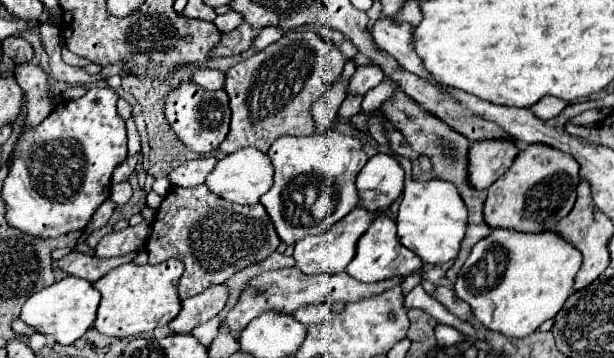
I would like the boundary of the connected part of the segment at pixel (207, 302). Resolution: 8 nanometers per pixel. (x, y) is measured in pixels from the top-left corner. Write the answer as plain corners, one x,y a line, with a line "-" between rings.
212,285
210,289
204,289
202,293
194,297
186,297
182,301
182,309
176,319
168,323
168,327
174,333
190,333
200,323
216,317
220,309
226,305
226,287
224,285

